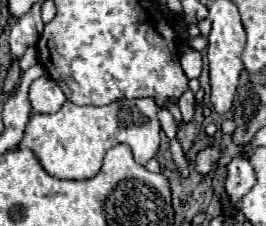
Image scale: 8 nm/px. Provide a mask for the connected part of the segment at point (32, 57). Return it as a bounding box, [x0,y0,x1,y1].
[19,45,38,71]

